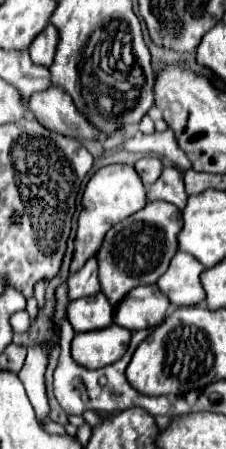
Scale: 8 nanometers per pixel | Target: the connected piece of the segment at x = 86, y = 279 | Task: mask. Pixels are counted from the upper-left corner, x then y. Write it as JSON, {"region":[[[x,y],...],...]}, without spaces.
{"region":[[[92,257],[88,259],[88,263],[74,275],[68,277],[68,297],[80,299],[80,297],[88,297],[88,295],[96,295],[100,291],[100,283],[98,283],[98,259]]]}

